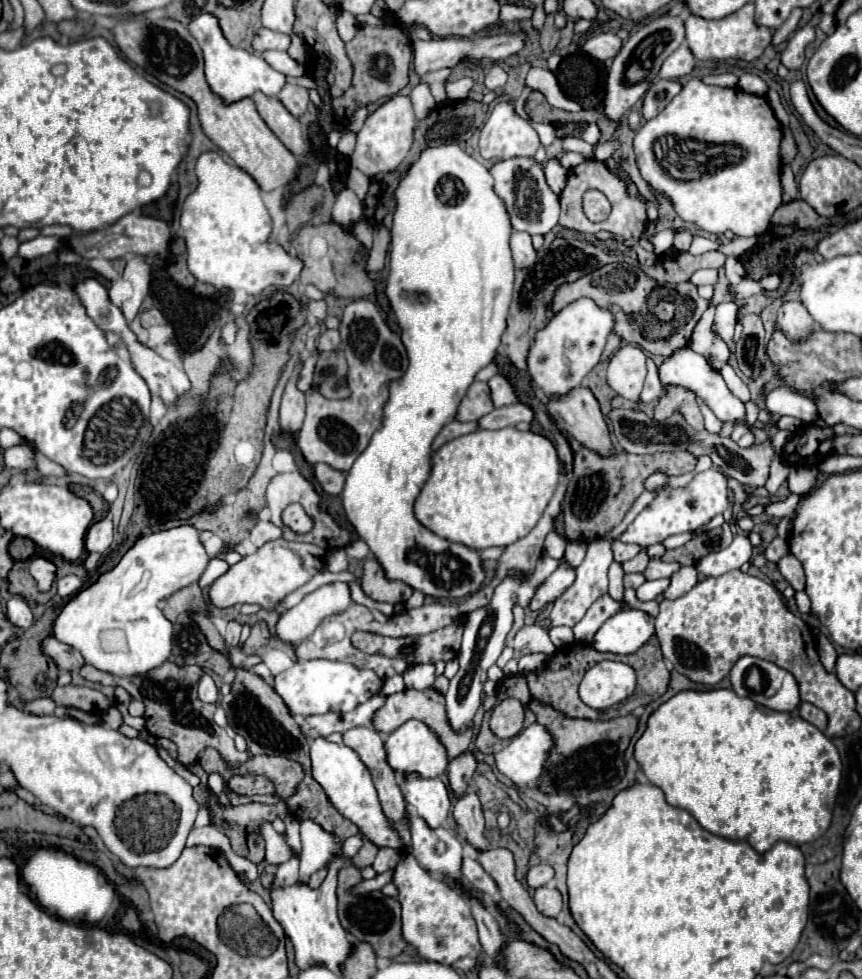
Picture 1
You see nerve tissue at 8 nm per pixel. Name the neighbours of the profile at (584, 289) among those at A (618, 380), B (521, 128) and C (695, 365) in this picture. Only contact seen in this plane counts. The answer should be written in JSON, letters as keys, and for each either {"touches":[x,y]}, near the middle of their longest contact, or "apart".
{"A":{"touches":[637,346]},"B":"apart","C":{"touches":[675,352]}}

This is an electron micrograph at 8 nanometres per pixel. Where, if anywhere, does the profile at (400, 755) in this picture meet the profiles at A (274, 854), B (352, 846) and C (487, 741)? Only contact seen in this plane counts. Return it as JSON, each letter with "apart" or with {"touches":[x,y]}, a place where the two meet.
{"A":"apart","B":"apart","C":"apart"}

